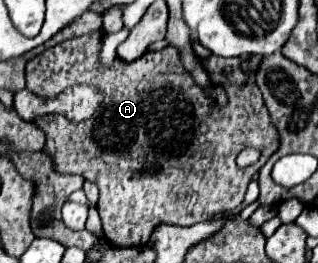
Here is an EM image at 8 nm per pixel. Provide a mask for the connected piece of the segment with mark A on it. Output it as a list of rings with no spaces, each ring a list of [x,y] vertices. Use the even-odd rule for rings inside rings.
[[[93,32],[87,36],[71,38],[35,56],[27,64],[27,88],[43,100],[57,96],[73,84],[91,84],[103,92],[103,102],[85,122],[73,124],[65,120],[65,116],[45,114],[37,116],[33,124],[45,132],[47,142],[43,152],[51,154],[53,166],[59,174],[79,174],[99,186],[97,210],[103,222],[105,238],[113,246],[143,246],[147,244],[153,228],[159,224],[189,226],[237,208],[243,202],[247,184],[251,182],[253,174],[257,174],[267,158],[279,148],[277,130],[269,120],[261,92],[255,80],[245,78],[241,72],[241,60],[219,58],[219,74],[223,74],[225,66],[231,68],[231,74],[227,76],[229,106],[217,108],[215,102],[209,100],[205,92],[195,84],[195,80],[183,70],[179,52],[173,46],[167,46],[159,52],[147,52],[147,56],[141,56],[135,62],[121,62],[117,58],[111,68],[103,68],[99,64],[101,38],[103,34]],[[247,146],[261,150],[261,158],[255,166],[239,168],[235,164],[235,158]]]

